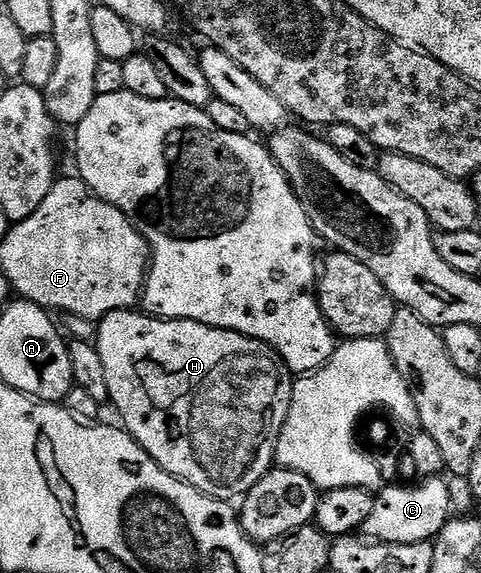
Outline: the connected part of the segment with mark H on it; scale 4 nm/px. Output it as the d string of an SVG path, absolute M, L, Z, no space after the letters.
M139 309L119 310L110 312L106 317L99 319L96 327L96 341L94 343L98 356L102 356L102 364L106 371L106 388L111 405L116 405L120 413L119 421L123 429L132 435L139 446L148 453L159 466L174 475L175 478L200 490L209 498L221 500L239 499L248 493L262 476L273 469L276 456L278 436L282 432L282 424L286 424L286 416L290 412L292 399L292 383L294 376L288 371L288 365L278 357L275 350L271 350L264 342L239 334L233 330L219 330L206 324L198 324L194 320L178 320L177 318L153 318L151 314L141 312Z

